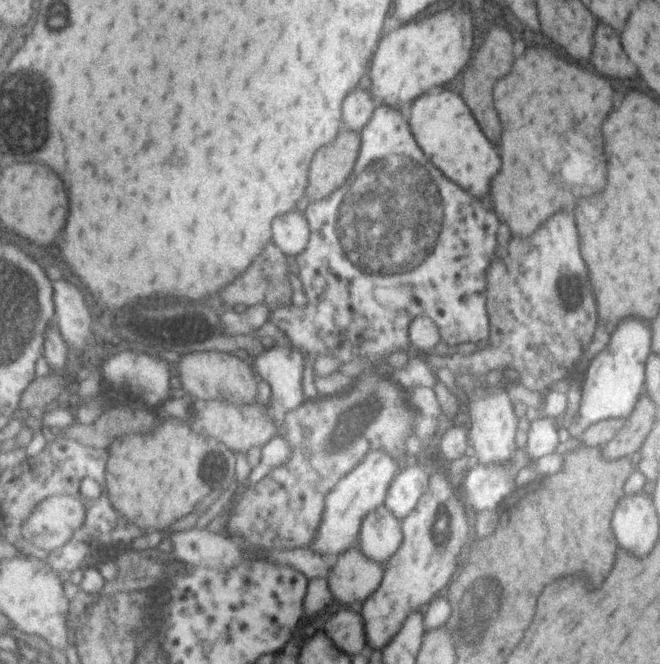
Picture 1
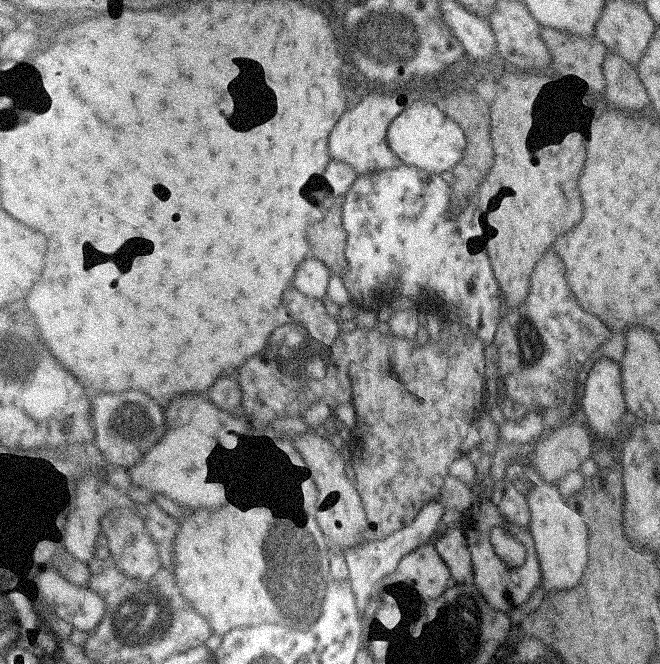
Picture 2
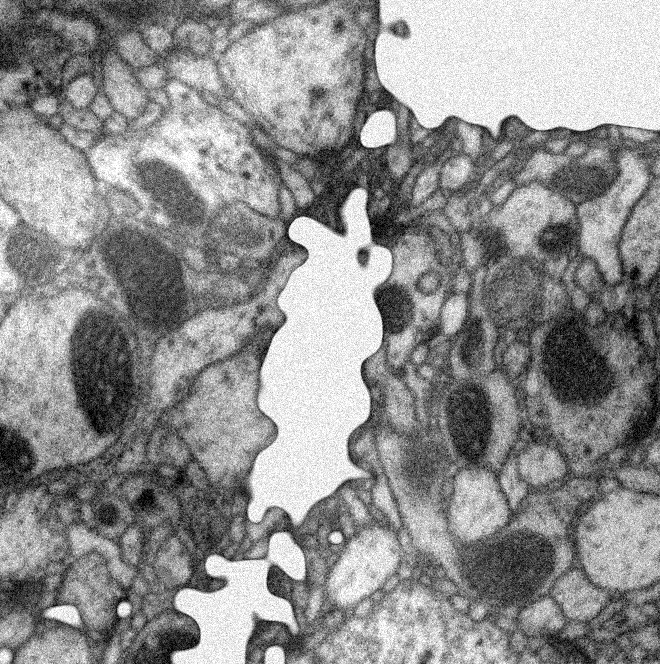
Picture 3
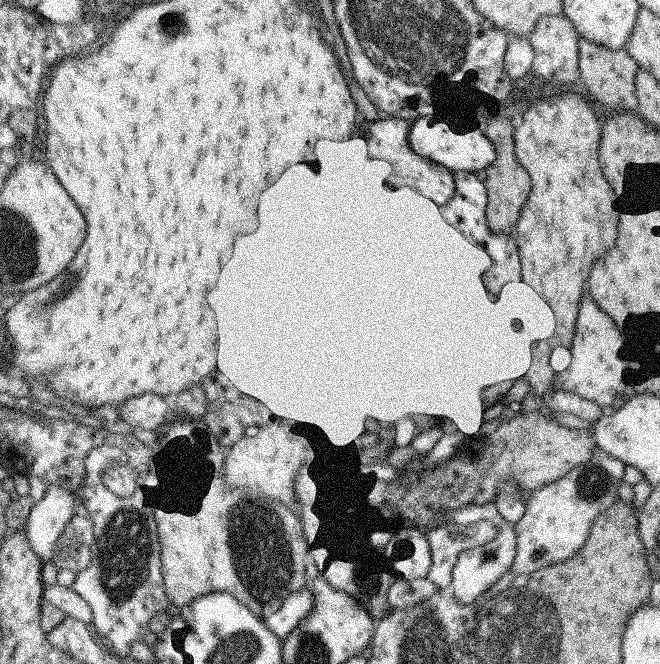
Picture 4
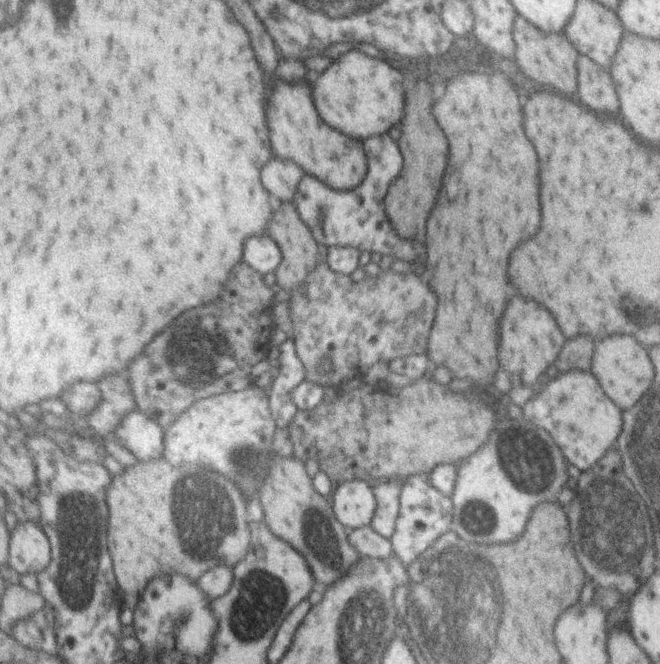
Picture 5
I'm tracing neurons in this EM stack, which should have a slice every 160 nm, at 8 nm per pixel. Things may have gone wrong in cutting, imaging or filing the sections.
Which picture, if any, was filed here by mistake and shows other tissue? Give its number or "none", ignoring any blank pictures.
3

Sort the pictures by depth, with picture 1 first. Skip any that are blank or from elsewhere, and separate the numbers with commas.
1, 2, 4, 5

